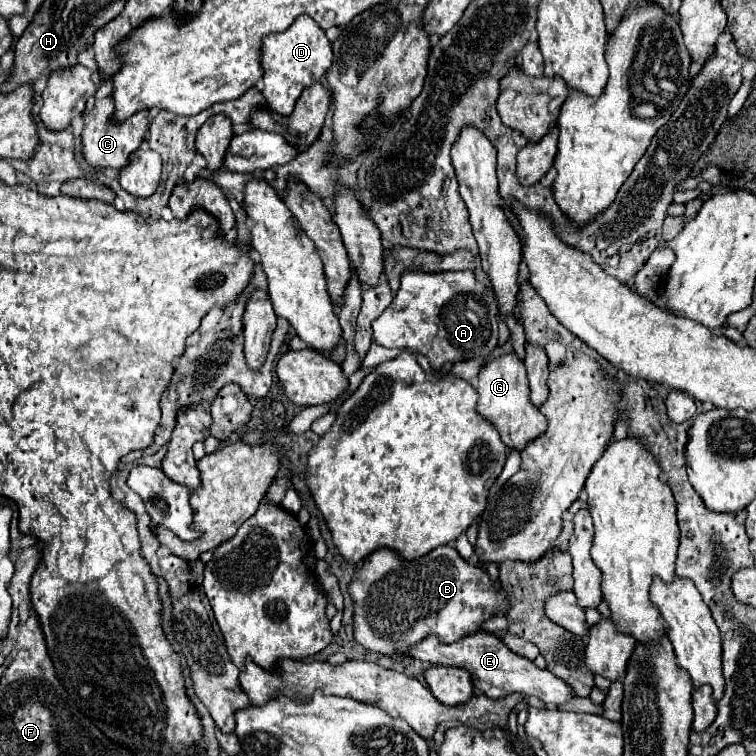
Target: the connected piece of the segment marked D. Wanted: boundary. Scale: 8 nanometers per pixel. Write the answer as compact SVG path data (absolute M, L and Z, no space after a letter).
M299 15L293 25L283 33L273 33L263 39L261 49L261 67L263 67L263 95L267 99L269 109L289 115L295 107L295 101L303 93L303 89L319 83L325 71L333 61L331 41L327 39L325 31L309 17Z

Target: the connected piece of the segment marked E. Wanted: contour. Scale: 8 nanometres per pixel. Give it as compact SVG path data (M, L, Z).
M477 631L471 637L463 637L451 645L441 645L439 639L433 635L423 639L409 655L433 665L451 665L467 669L471 673L475 689L479 689L491 699L501 699L511 693L523 693L541 699L545 707L557 707L575 697L569 685L565 685L565 681L559 681L559 677L555 677L549 669L539 669L531 659L513 653L497 635L487 631Z

